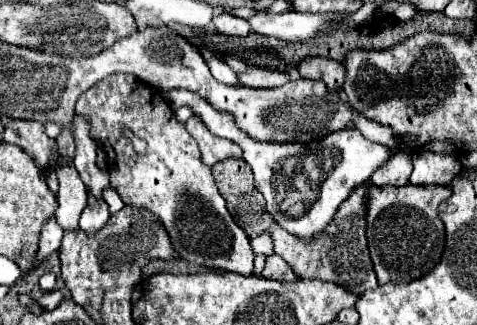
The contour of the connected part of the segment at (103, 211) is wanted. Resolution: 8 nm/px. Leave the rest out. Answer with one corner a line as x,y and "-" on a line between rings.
88,199
88,205
86,209
82,211
82,217
80,217
80,229
84,233
96,233
98,229
102,229
102,225
106,225
106,221
110,219
110,213
108,213
108,205
104,201
98,201
98,199

